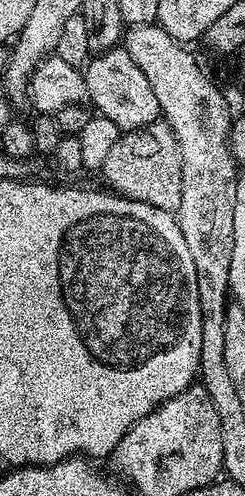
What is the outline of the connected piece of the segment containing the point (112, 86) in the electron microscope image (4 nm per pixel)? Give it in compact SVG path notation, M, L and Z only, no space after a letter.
M118 45L110 51L94 54L85 64L83 74L85 94L92 110L107 117L107 121L112 121L122 133L143 129L162 118L163 112L159 109L162 96L158 88L147 82L143 67L131 61L131 51L126 51L124 46Z

